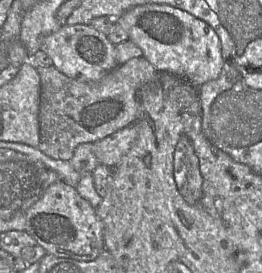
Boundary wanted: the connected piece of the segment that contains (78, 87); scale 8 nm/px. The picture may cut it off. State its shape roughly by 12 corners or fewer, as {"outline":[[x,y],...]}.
{"outline":[[143,56],[97,81],[40,77],[38,149],[64,161],[139,116]]}

